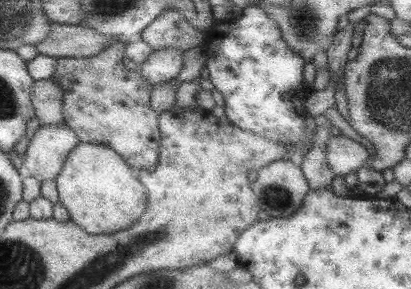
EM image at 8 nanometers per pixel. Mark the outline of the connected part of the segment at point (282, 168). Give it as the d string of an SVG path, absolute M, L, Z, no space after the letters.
M277 160L257 174L252 186L262 210L271 217L288 217L297 213L312 189L302 168L293 161Z

